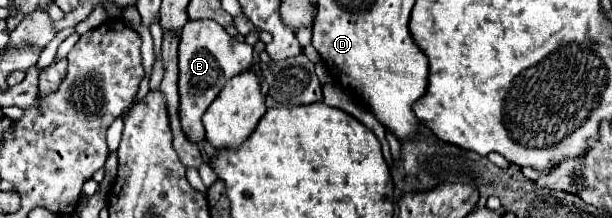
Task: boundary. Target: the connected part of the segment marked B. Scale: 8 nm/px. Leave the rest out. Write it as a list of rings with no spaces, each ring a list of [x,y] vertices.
[[[213,20],[187,22],[181,30],[179,40],[179,120],[181,130],[191,142],[201,142],[205,138],[205,128],[201,124],[203,112],[217,98],[217,92],[225,86],[229,76],[243,72],[253,62],[253,48],[247,42],[237,42],[231,38],[223,26]]]

